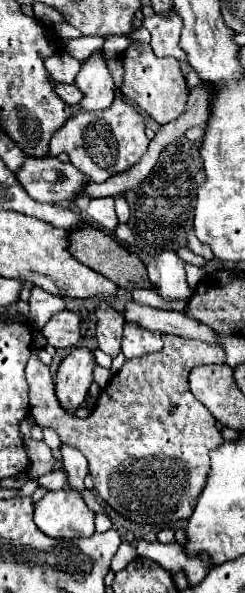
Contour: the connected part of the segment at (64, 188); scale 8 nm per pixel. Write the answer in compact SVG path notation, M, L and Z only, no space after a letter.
M54 156L28 158L16 172L16 178L30 198L48 204L74 202L84 194L84 186L90 182L86 174L80 174L80 170L72 166L72 162L60 162Z

